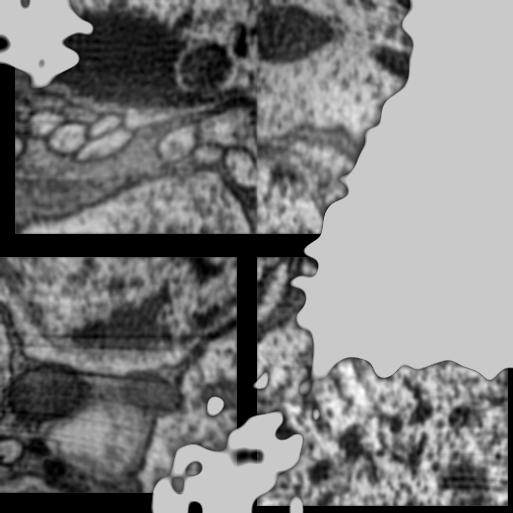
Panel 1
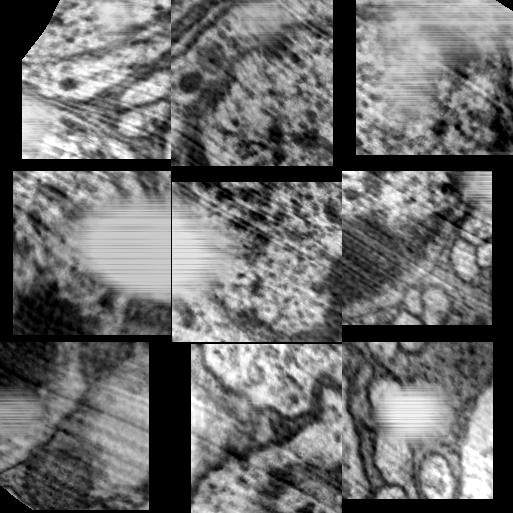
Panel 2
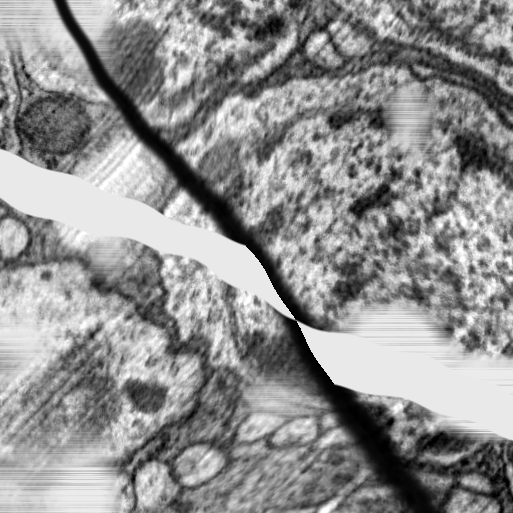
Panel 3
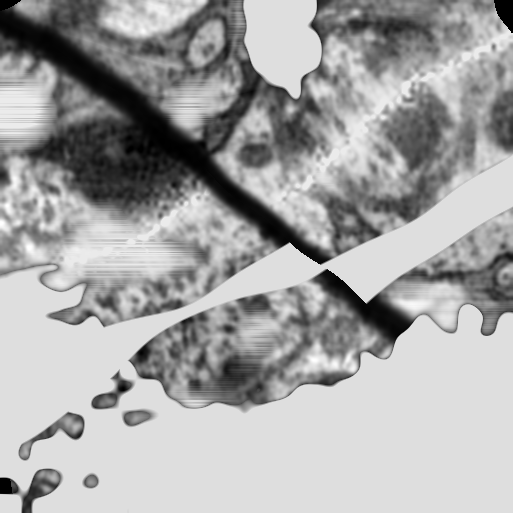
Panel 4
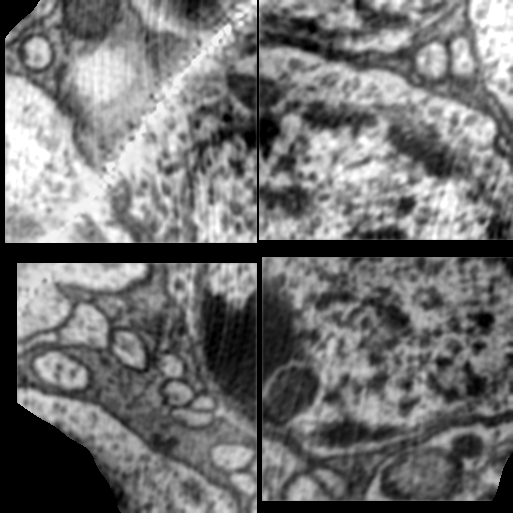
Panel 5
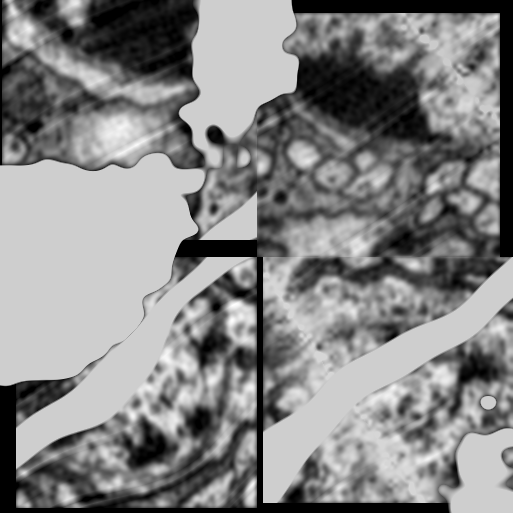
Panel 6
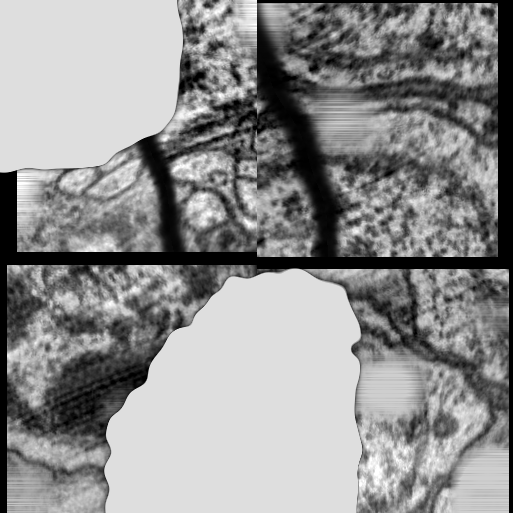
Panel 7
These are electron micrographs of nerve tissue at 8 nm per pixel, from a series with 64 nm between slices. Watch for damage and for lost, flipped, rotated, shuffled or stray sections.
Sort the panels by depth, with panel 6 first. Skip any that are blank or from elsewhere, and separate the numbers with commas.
6, 7, 4, 2, 3, 5, 1

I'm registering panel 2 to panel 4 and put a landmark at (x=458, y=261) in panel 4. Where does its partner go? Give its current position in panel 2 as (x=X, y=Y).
(x=201, y=501)

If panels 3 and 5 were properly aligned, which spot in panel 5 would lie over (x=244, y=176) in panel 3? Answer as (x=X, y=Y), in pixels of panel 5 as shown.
(x=287, y=128)

